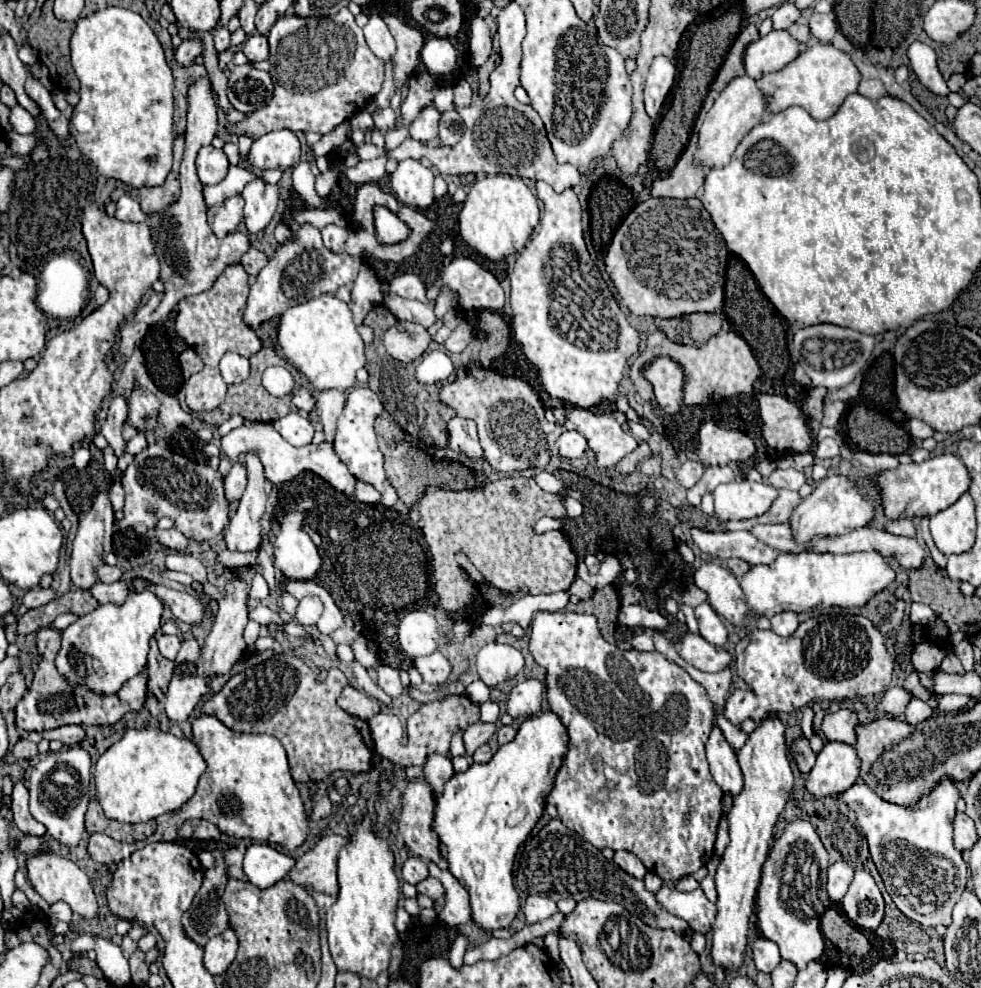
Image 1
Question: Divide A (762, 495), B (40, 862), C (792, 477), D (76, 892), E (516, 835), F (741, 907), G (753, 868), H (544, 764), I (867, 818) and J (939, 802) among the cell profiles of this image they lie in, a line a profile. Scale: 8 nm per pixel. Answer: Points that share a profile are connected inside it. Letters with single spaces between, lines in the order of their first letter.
A
B D
C
E H
F G
I J

